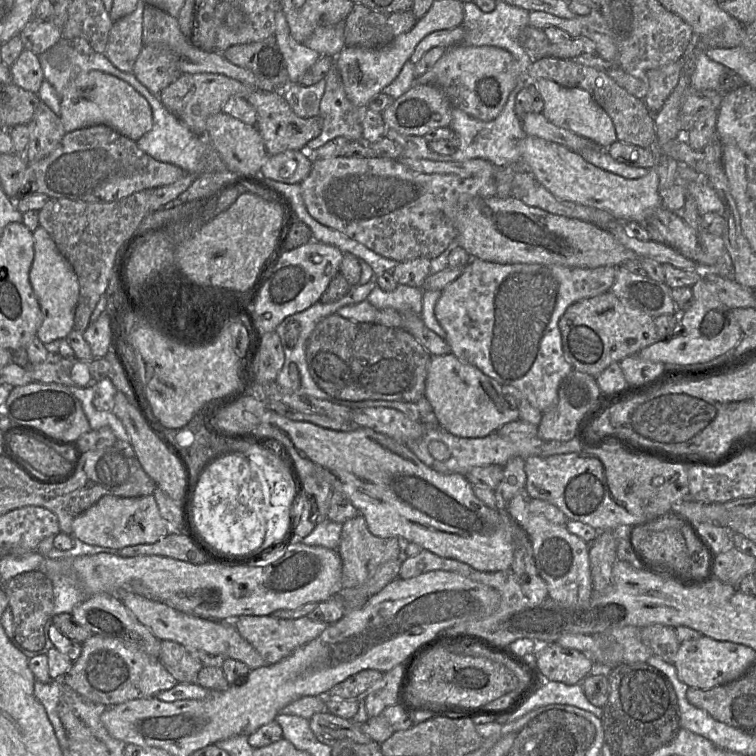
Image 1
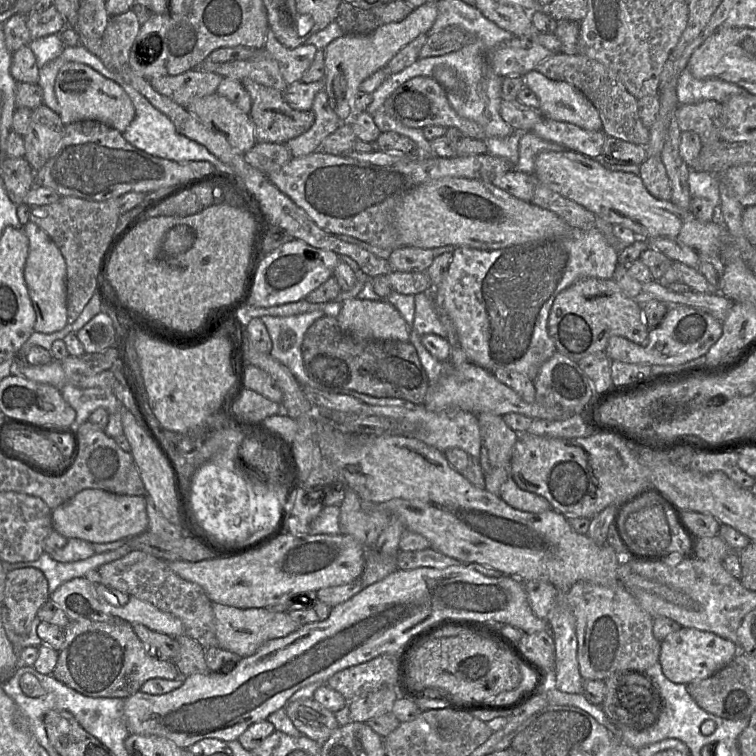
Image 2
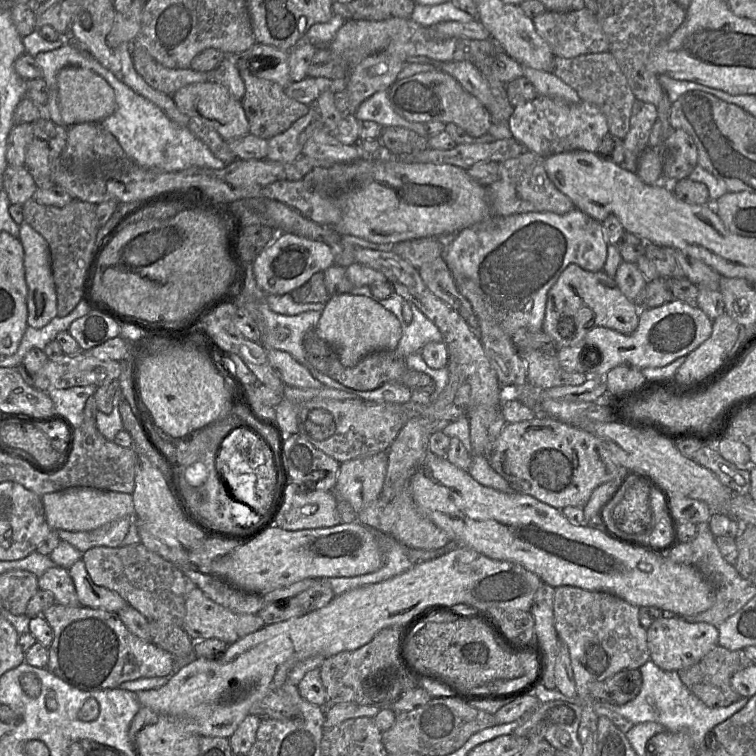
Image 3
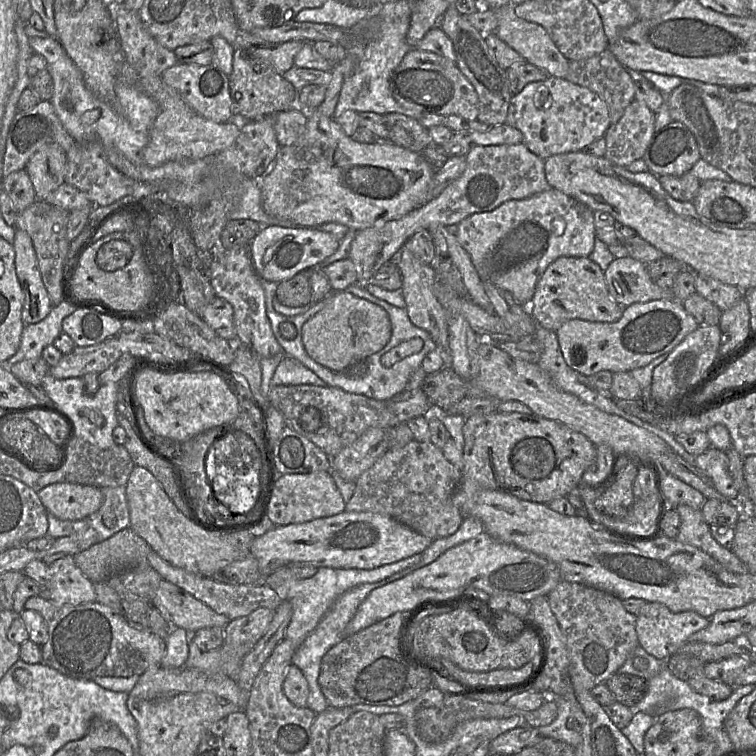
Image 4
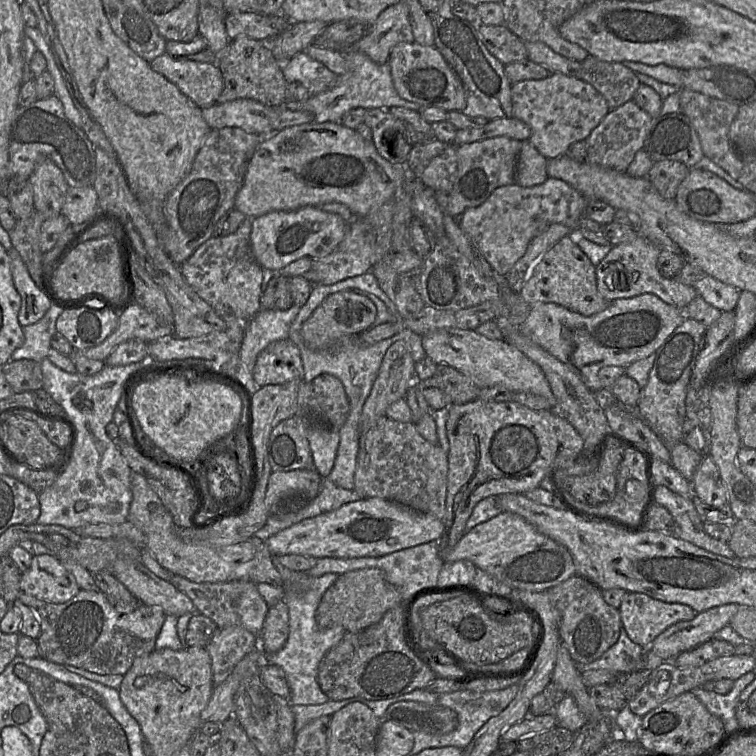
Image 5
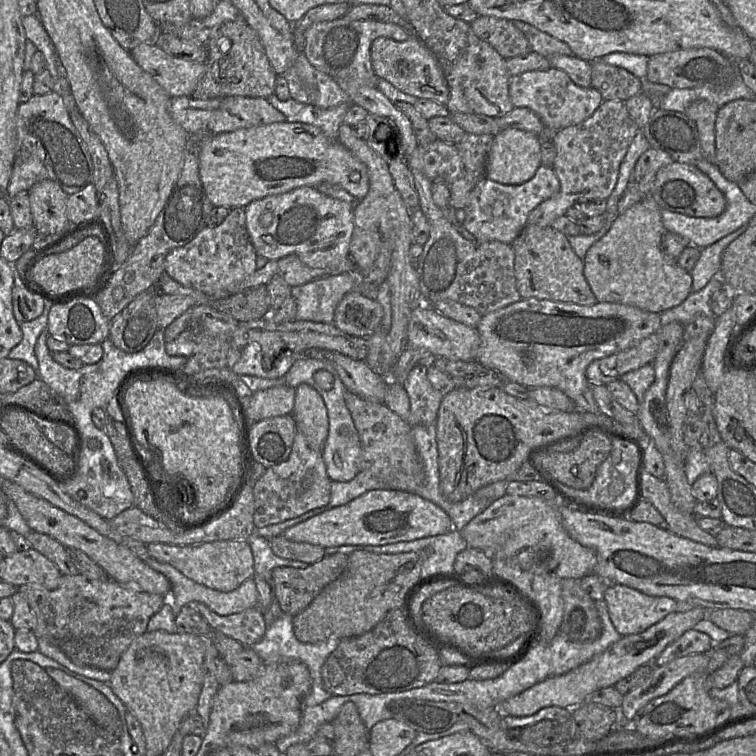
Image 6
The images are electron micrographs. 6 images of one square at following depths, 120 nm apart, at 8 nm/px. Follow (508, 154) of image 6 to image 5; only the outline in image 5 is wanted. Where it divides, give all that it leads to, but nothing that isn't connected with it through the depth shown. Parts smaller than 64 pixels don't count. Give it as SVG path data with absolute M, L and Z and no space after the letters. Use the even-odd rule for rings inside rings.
M528 140L521 142L517 157L515 183L522 187L542 184L548 178L545 158Z

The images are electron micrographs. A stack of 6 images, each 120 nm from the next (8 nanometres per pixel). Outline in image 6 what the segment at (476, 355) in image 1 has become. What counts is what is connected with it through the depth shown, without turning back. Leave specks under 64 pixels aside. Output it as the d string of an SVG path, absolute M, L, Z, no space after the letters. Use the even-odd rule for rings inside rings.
M541 165L537 169L534 177L523 184L506 185L484 178L475 185L466 205L463 208L465 217L462 227L468 233L473 235L476 241L499 241L512 245L527 226L529 214L540 203L557 194L559 190L560 182L555 171L551 166L545 165Z

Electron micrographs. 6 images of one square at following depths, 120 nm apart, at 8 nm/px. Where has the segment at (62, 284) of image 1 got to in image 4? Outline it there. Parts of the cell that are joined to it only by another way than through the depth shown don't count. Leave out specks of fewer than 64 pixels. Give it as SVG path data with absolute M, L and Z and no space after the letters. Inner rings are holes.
M16 229L14 242L16 275L24 293L22 321L35 324L51 311L52 303L42 281L37 256L30 236Z

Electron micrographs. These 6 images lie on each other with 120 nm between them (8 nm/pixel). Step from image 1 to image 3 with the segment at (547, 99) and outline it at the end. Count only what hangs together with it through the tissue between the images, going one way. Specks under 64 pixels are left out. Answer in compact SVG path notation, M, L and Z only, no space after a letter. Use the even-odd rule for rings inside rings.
M525 68L524 76L533 84L538 95L559 98L570 103L581 102L578 93L551 72Z

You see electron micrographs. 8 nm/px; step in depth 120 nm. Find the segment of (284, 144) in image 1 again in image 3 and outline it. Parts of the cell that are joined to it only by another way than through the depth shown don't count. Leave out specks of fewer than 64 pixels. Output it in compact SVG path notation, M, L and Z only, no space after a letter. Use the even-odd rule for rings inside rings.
M240 69L239 74L245 84L245 95L240 100L249 122L250 133L266 139L286 131L298 119L306 115L310 107L287 96L285 89L276 82L252 75Z

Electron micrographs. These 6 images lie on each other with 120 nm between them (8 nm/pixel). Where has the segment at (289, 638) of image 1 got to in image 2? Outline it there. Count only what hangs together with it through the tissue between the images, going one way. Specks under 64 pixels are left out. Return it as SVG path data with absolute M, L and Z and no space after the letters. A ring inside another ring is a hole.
M213 603L212 608L220 647L238 654L241 658L253 655L267 641L285 637L302 626L287 613L270 608L240 609L218 603Z

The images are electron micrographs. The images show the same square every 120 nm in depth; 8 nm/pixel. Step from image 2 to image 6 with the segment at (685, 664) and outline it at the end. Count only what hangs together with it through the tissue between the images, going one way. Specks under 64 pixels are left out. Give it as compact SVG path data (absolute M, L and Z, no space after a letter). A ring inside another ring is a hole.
M613 583L604 595L610 620L622 636L638 634L676 612L677 601L667 596L650 596Z

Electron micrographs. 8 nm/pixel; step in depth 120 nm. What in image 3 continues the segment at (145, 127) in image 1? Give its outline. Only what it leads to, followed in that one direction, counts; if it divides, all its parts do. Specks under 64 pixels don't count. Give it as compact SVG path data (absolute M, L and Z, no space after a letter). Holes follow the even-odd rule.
M68 66L57 76L59 87L59 109L67 126L84 122L101 122L116 109L115 92L110 84L92 70L79 66Z

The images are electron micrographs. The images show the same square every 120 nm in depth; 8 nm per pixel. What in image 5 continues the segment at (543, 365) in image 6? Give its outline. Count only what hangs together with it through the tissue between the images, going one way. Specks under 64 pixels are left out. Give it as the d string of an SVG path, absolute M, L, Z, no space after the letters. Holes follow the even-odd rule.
M648 293L611 301L604 311L593 316L583 316L554 303L536 303L529 306L529 312L523 322L515 327L556 359L572 366L580 374L586 386L594 393L603 389L598 377L598 372L602 367L627 367L633 362L654 354L670 334L684 322L686 317L682 310L665 303L656 295Z

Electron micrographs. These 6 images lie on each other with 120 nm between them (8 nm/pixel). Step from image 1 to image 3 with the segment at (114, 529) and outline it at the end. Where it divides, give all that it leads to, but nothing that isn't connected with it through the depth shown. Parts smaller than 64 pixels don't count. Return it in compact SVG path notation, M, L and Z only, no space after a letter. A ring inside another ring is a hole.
M71 487L41 497L45 516L51 530L90 531L109 522L135 518L132 494L99 490L91 487Z

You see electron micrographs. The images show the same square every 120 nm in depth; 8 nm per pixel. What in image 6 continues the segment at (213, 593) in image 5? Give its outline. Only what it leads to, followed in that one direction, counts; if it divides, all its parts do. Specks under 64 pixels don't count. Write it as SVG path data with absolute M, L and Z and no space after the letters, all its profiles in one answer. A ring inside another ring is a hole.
M194 603L193 605L212 630L231 637L244 647L251 647L265 635L267 626L258 605L228 616L220 615L202 603Z

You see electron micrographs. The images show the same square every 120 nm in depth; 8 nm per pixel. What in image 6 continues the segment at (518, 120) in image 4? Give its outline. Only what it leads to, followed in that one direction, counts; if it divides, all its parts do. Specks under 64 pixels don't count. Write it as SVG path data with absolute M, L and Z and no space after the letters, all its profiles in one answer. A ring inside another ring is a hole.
M550 67L543 71L528 71L511 77L509 97L515 108L529 108L540 118L545 128L541 141L589 118L604 101L601 93L593 87L580 87L562 70Z

